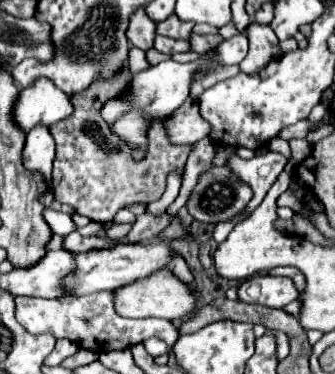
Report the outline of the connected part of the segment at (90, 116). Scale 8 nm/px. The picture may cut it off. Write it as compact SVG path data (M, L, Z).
M127 64L117 70L113 76L109 78L97 78L87 90L83 92L77 92L71 96L71 104L73 104L73 114L57 124L51 126L51 134L55 138L55 144L57 144L57 156L53 160L53 186L55 186L55 198L61 202L61 204L69 204L75 212L87 216L89 220L93 222L113 222L115 214L121 210L121 208L127 208L129 204L135 204L135 202L143 202L143 204L149 204L149 202L155 202L163 196L165 192L165 180L169 176L169 172L177 170L183 174L185 170L185 162L187 162L187 156L191 152L191 146L175 146L169 142L167 138L167 132L165 132L165 120L155 120L149 124L147 128L147 150L145 150L145 156L141 160L133 160L131 156L131 144L127 144L125 140L121 140L117 134L111 132L111 126L101 118L99 114L99 108L103 108L103 104L111 98L119 98L131 84L131 72L127 68Z

